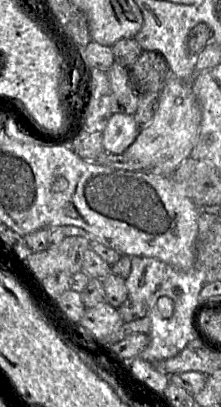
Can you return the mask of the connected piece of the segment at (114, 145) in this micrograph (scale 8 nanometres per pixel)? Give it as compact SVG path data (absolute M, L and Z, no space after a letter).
M112 114L102 131L103 150L107 153L122 154L134 142L140 128L133 115Z

